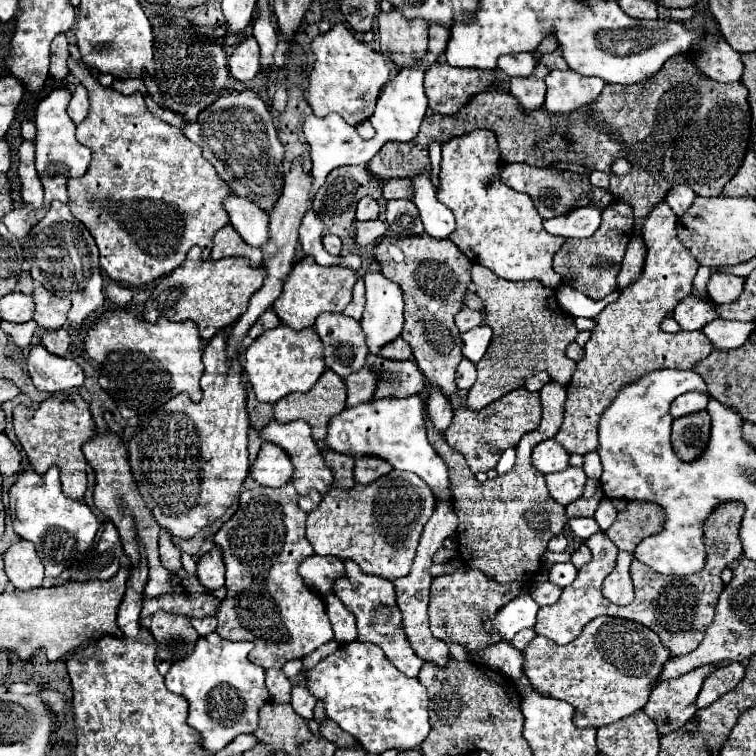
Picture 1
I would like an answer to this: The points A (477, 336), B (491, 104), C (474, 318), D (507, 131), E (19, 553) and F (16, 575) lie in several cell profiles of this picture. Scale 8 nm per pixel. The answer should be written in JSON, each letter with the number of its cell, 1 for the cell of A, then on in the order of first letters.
{"A":1,"B":2,"C":3,"D":2,"E":4,"F":4}

